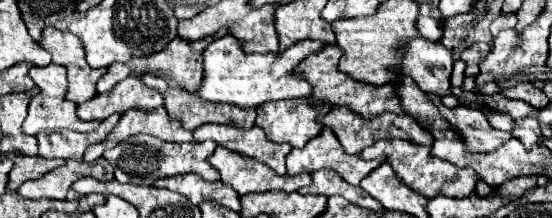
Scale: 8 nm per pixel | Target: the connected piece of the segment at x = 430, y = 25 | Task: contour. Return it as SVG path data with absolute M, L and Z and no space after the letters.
M419 17L417 29L419 29L419 35L421 35L423 39L439 41L439 39L441 39L441 33L443 33L443 23L441 23L441 21L435 21L435 19L431 19L431 17Z

